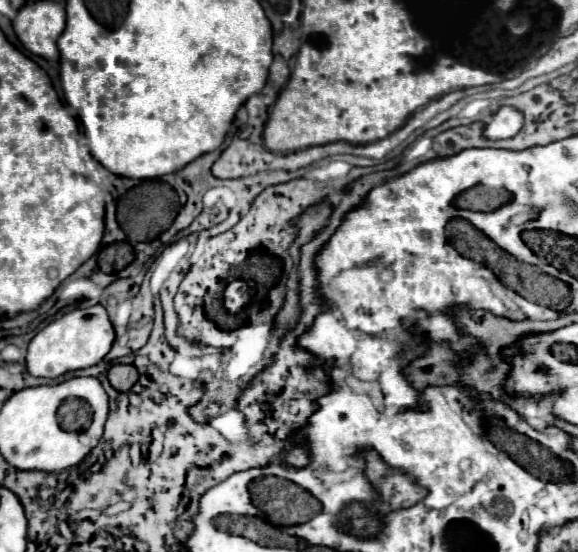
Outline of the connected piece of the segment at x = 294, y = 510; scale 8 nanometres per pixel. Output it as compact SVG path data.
M266 475L250 485L254 505L278 527L292 527L310 521L322 511L322 503L304 487L276 475Z

